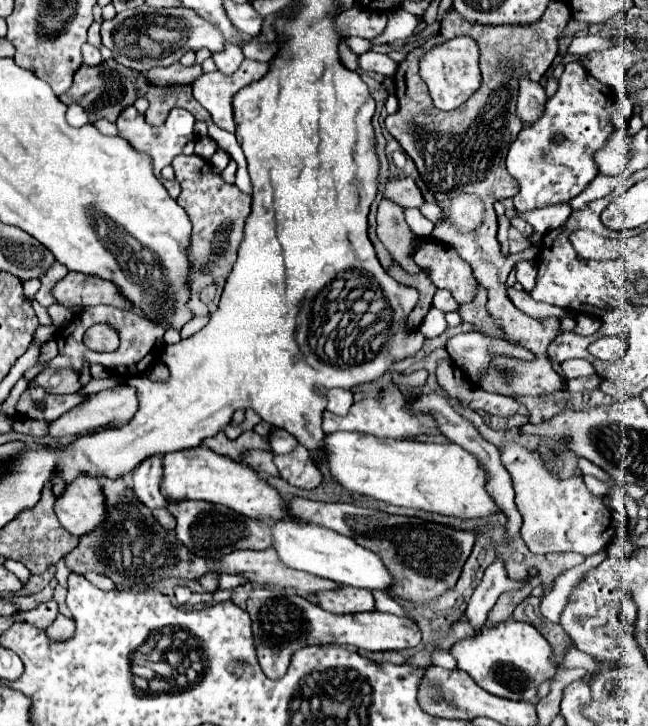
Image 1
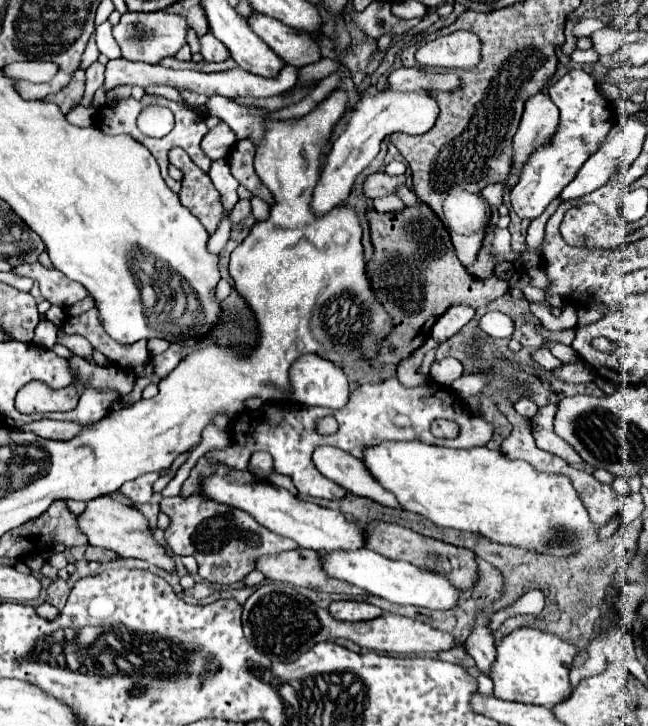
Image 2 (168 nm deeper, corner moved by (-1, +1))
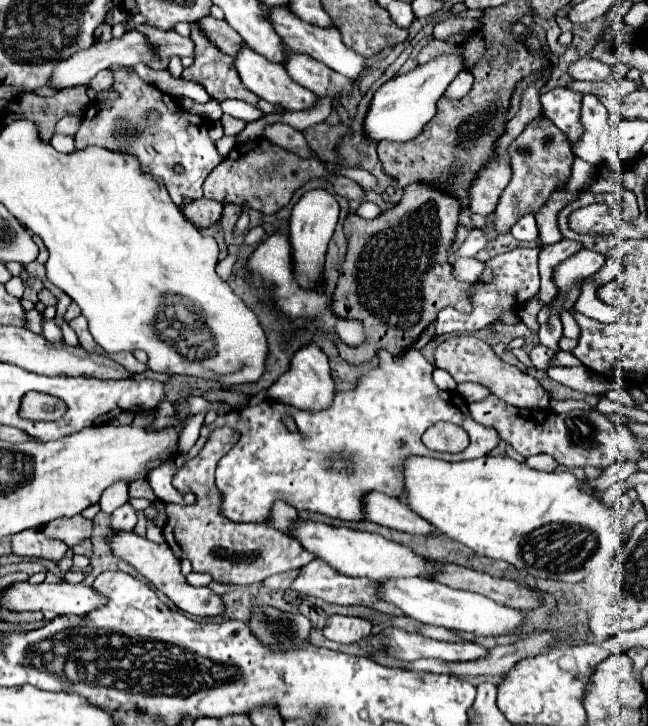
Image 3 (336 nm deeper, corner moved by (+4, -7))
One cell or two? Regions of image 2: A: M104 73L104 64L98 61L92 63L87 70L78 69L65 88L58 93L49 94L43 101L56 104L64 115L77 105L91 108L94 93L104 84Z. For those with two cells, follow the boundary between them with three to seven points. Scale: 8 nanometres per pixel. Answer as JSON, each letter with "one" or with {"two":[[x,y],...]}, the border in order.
{"A":{"two":[[85,70],[84,91],[78,102],[79,104]]}}

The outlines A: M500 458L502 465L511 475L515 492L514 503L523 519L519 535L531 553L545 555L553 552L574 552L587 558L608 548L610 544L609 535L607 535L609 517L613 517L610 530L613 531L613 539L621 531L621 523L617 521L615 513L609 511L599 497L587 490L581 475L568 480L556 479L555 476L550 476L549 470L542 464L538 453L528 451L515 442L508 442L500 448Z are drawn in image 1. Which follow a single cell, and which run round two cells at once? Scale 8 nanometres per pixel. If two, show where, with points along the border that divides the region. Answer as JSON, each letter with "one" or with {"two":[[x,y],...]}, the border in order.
{"A":"one"}

